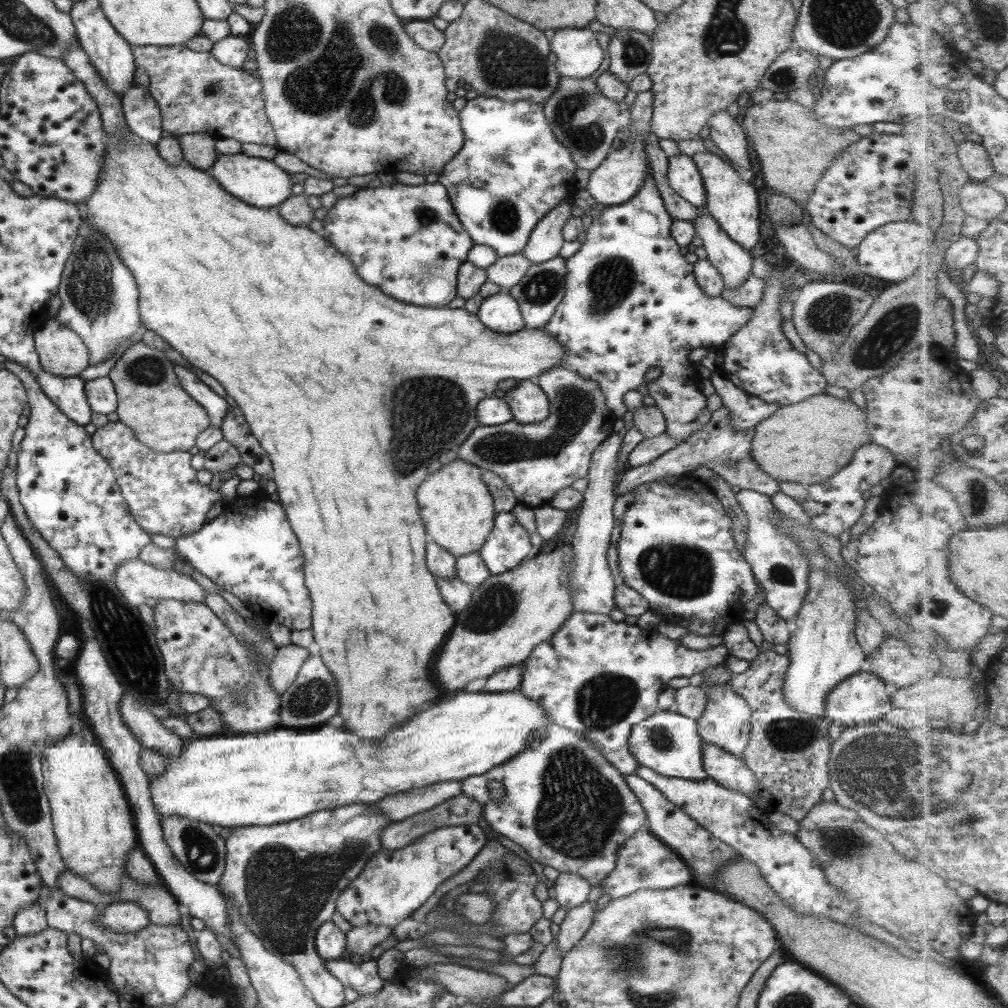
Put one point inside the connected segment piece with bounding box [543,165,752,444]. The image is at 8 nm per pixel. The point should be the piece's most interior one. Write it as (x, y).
(630, 303)

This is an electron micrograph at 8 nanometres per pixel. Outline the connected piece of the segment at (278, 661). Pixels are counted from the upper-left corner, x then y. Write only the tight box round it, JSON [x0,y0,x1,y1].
[268,645,308,695]

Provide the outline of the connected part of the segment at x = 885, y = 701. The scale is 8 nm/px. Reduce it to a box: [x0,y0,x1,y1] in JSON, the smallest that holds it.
[824,671,895,727]

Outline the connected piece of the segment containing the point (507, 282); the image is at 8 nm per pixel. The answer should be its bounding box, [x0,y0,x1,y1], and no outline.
[486,253,531,291]

